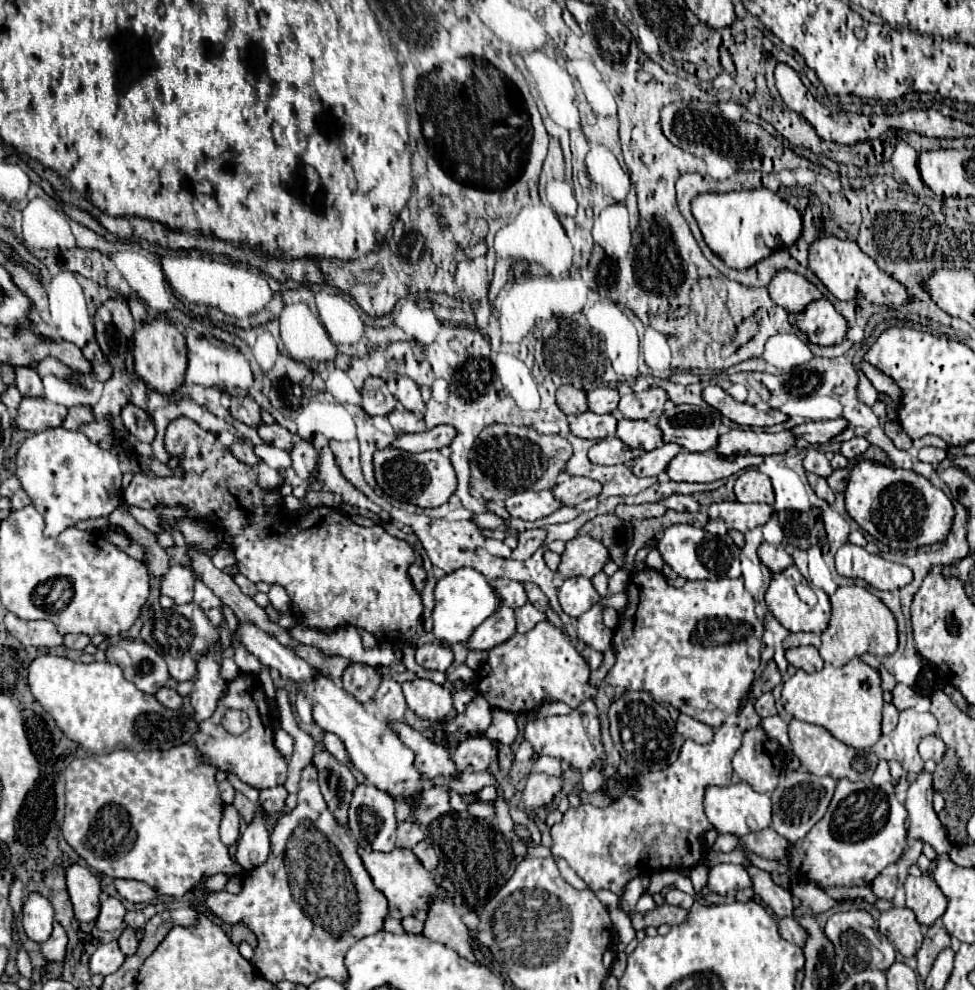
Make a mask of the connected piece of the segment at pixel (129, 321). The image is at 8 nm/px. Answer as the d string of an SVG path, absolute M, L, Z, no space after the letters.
M109 299L105 301L97 313L95 313L95 339L103 351L103 355L107 357L107 361L111 363L113 367L113 377L105 383L105 391L103 391L103 397L101 401L93 407L95 415L99 419L80 426L79 430L85 433L90 441L99 443L109 435L109 419L119 423L119 413L121 409L127 405L127 403L133 403L141 409L147 411L147 395L149 395L149 389L147 385L135 375L135 369L133 369L133 331L135 331L135 321L131 317L131 311L129 311L129 305L123 301L123 299Z

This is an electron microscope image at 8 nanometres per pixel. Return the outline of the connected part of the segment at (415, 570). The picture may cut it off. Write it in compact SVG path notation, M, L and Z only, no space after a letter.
M411 565L411 567L409 567L409 577L411 577L415 589L417 589L417 591L423 591L423 587L425 587L425 583L427 583L427 571L425 571L425 567L421 567L421 565Z

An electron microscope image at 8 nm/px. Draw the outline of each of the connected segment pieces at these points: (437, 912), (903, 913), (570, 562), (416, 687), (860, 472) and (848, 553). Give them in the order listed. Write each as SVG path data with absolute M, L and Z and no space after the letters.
M449 899L435 901L431 905L423 935L429 937L431 941L441 941L443 945L457 951L461 957L469 959L471 963L479 963L469 943L469 929L461 921L459 911Z
M893 907L883 911L879 917L879 931L887 935L893 947L905 957L915 955L923 941L919 923L909 907Z
M579 535L571 541L567 541L567 549L561 555L559 573L563 577L571 575L583 575L593 577L611 561L609 549L603 543L597 543L597 539L589 535Z
M415 679L415 681L405 681L401 687L409 709L413 709L423 719L429 721L443 719L453 711L451 691L445 689L443 685L425 679Z
M859 461L845 489L847 513L877 541L891 549L917 549L947 537L953 521L953 503L915 471L895 469L873 461Z
M845 543L835 555L837 573L851 579L863 579L881 591L895 591L913 581L913 571L905 565L885 561L863 547Z

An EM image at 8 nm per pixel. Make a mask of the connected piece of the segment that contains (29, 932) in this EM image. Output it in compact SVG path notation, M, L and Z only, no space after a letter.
M31 893L23 903L21 921L23 921L25 935L29 939L33 939L35 943L47 941L53 929L53 907L49 899L45 899L43 895Z

